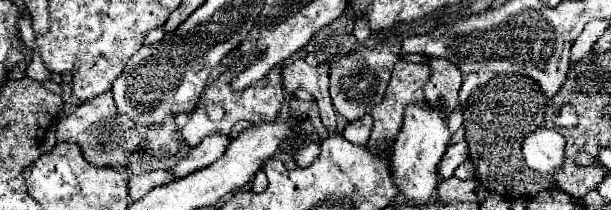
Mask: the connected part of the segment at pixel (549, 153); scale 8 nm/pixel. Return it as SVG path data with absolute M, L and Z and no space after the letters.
M538 128L524 138L522 158L532 170L552 174L554 170L558 170L558 166L562 166L564 138L556 130Z

